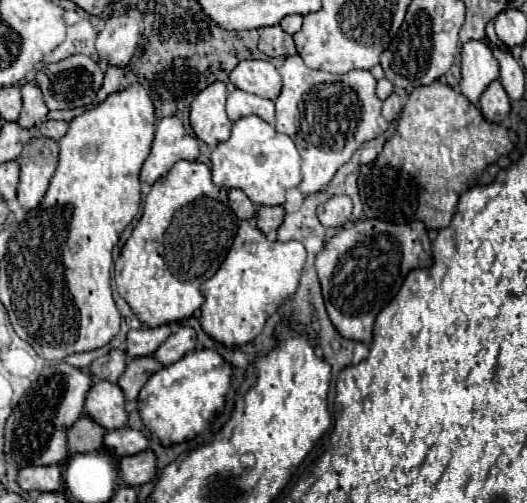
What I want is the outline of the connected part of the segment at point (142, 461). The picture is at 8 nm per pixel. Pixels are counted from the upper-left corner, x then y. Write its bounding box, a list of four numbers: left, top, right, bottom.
[119,451,155,487]

